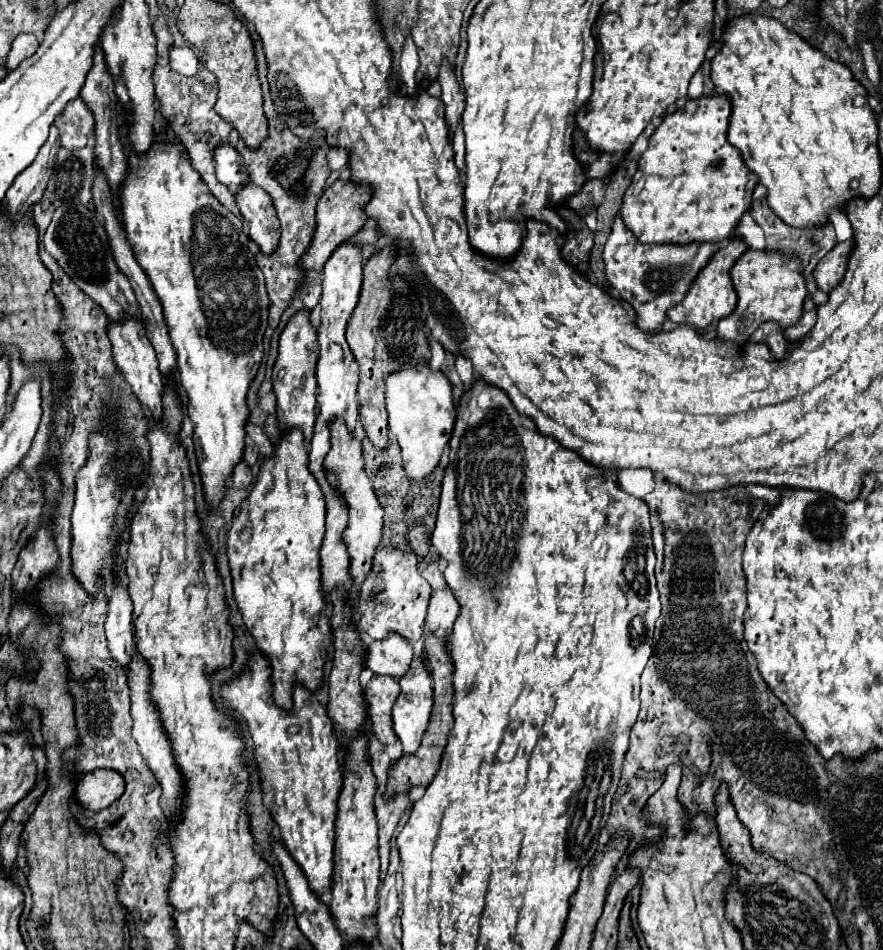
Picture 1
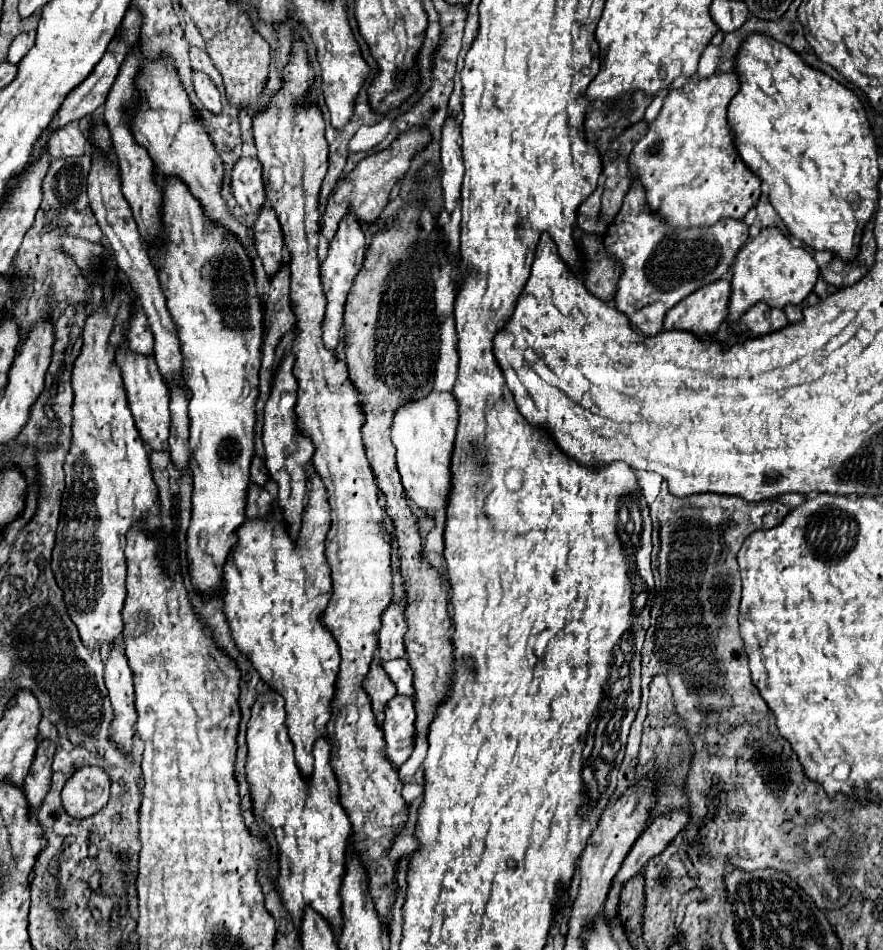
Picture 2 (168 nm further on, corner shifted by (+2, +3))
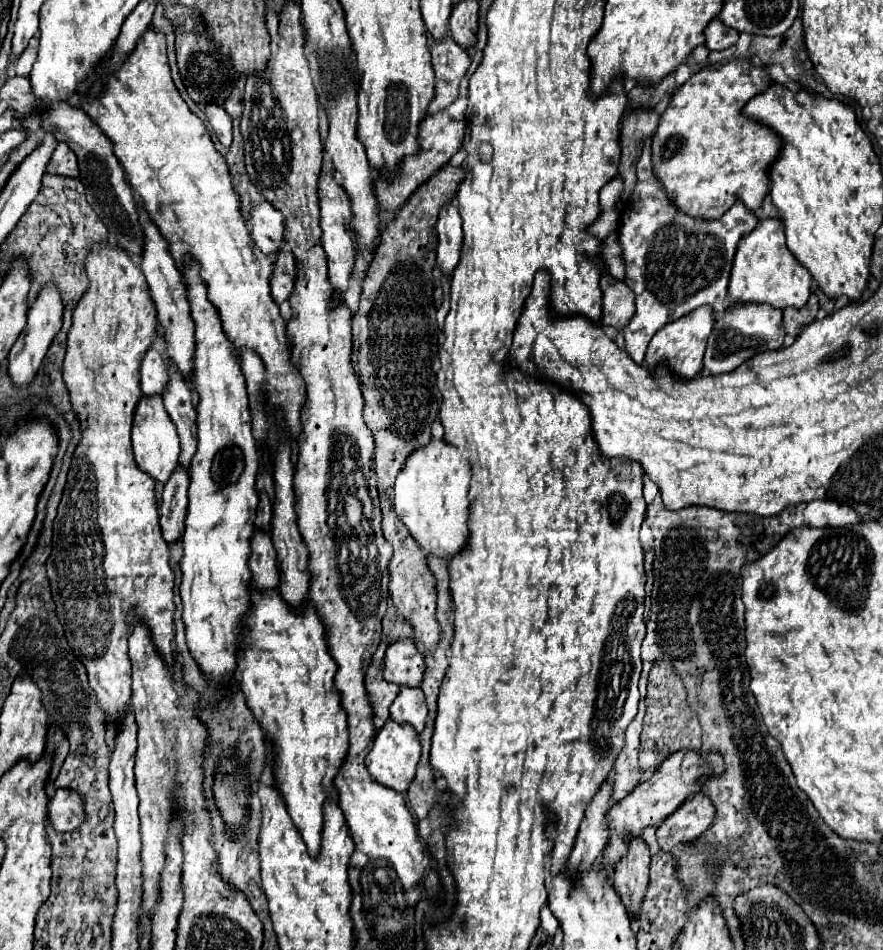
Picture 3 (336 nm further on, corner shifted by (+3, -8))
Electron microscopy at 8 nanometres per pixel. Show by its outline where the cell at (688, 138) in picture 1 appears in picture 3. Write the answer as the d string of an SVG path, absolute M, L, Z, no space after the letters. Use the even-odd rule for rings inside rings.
M734 59L726 65L706 67L694 73L672 97L652 139L652 165L668 197L682 213L704 219L720 219L736 201L742 201L750 211L756 211L762 205L770 189L770 167L780 155L782 141L770 127L746 117L742 107L756 93L766 91L772 83L774 79L764 73L762 67L752 65L750 59Z

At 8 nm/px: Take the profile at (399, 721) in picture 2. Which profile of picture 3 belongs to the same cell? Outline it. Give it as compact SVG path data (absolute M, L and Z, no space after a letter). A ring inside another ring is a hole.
M390 719L374 739L374 745L366 757L366 767L372 775L372 779L378 781L380 785L406 793L416 775L418 759L420 759L420 743L418 743L416 733L412 733L412 729L408 729L408 725L396 725L396 721Z

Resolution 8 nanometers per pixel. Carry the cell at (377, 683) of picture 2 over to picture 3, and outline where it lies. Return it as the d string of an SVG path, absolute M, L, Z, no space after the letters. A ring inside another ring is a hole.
M380 641L378 649L372 655L372 663L366 671L366 689L370 693L370 703L374 707L374 725L376 729L382 729L384 723L390 719L390 705L394 703L400 687L394 683L384 681L382 667L384 667L384 653L390 641Z

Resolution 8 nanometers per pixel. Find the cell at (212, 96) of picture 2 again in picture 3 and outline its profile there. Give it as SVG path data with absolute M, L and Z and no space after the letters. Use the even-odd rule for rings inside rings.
M206 105L206 117L208 117L216 137L220 139L220 143L224 147L230 147L230 143L232 143L232 117L222 107L216 107L216 105Z

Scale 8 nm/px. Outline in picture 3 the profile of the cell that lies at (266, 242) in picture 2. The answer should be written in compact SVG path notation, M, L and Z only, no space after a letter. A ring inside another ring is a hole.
M280 251L278 257L276 257L272 281L270 281L272 297L274 297L274 301L276 301L278 305L284 303L284 301L292 295L294 281L296 281L296 261L294 261L292 253Z

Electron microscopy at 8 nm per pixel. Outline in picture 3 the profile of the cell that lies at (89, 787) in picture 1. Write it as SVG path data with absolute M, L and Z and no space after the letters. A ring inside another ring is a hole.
M56 789L56 795L48 803L48 817L56 831L74 831L84 821L80 795L72 793L72 789Z

